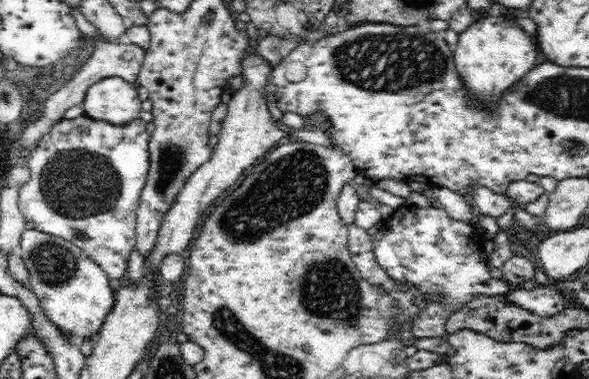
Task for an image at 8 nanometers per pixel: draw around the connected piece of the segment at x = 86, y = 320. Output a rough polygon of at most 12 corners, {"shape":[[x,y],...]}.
{"shape":[[24,229],[30,290],[70,338],[92,339],[115,305],[77,246]]}

